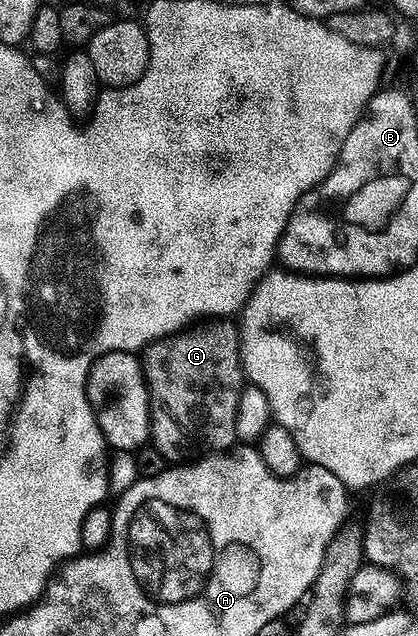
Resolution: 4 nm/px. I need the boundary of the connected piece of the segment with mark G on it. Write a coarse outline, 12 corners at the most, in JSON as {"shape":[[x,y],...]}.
{"shape":[[207,321],[141,355],[149,439],[171,465],[230,451],[239,328]]}

